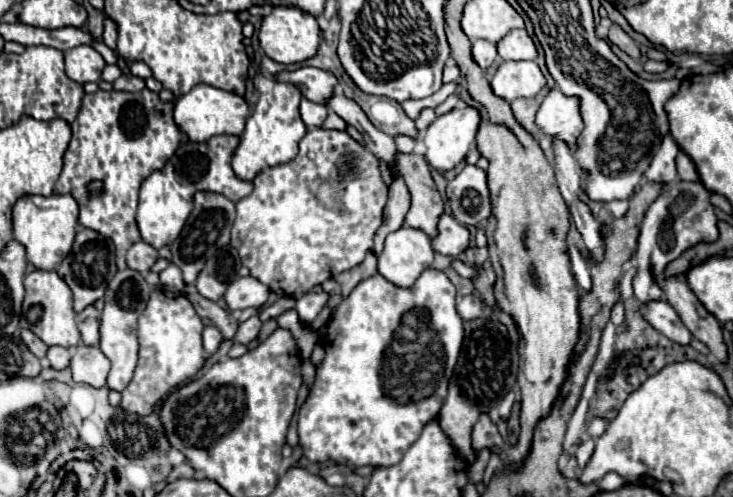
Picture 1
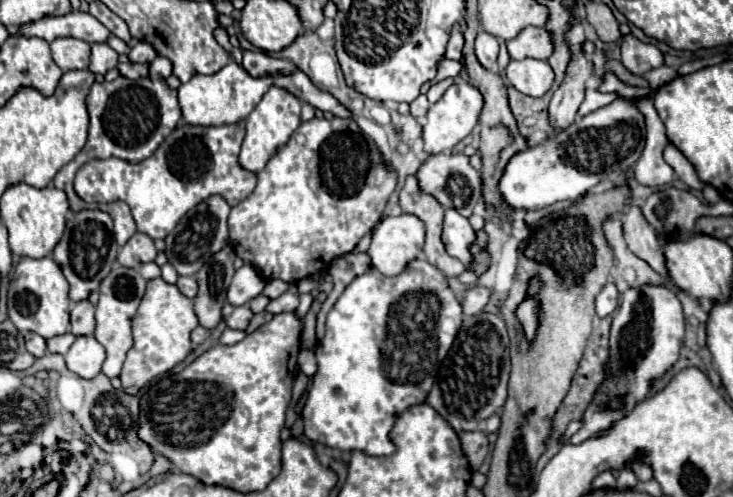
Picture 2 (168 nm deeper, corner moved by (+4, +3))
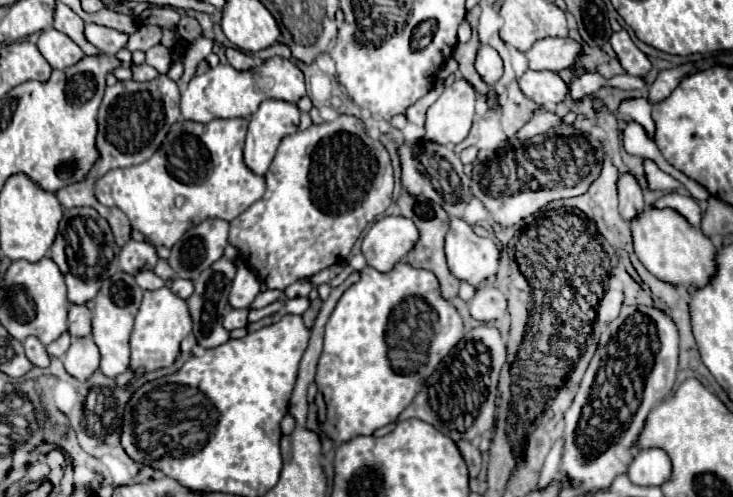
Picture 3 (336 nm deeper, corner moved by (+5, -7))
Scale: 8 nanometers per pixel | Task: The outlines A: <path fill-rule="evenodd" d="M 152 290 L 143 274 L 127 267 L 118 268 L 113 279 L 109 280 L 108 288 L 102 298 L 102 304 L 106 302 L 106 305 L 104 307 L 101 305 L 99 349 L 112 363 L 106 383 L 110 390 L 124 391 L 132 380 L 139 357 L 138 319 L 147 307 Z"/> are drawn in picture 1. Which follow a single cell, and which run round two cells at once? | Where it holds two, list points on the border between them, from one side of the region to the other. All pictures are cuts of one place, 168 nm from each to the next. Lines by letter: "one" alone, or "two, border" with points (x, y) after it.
A: one

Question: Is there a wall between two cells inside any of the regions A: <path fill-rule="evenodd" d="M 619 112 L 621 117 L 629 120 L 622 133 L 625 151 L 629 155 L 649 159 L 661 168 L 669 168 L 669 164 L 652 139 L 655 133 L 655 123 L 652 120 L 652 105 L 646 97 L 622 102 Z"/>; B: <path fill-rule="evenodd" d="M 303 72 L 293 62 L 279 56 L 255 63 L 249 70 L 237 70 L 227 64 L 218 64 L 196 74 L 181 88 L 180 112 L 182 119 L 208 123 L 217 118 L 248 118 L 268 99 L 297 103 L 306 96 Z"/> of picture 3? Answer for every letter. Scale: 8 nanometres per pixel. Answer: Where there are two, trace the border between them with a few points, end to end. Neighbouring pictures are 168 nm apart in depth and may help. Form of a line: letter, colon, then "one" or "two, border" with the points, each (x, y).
A: two, border (629, 122), (637, 122), (651, 139)
B: one

